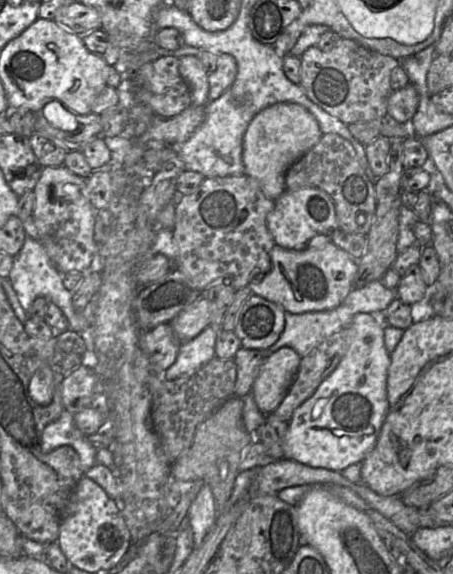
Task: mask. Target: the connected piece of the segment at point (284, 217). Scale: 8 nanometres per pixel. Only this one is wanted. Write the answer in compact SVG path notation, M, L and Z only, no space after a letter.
M318 188L285 191L266 217L267 228L275 245L289 250L306 250L331 242L338 228L335 206L331 197Z

